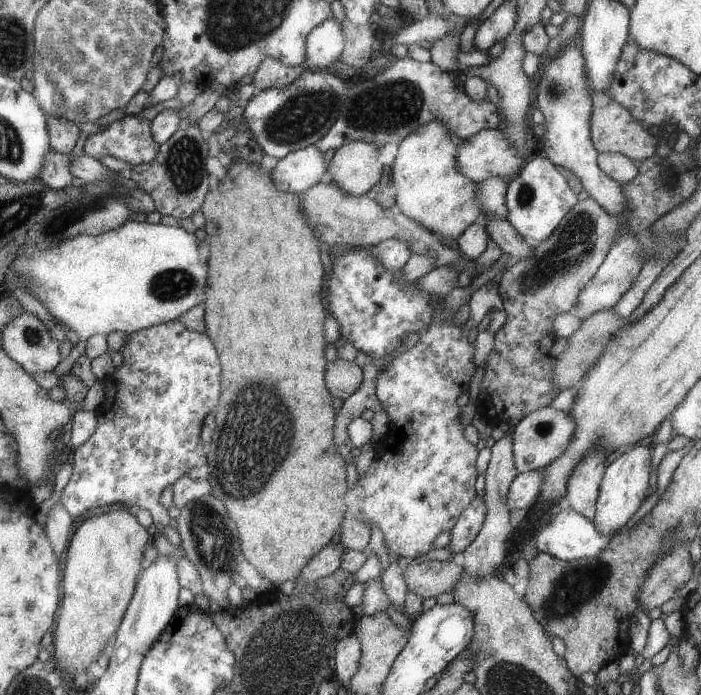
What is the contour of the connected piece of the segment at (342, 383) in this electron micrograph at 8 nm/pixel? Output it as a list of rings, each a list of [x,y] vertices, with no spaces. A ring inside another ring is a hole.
[[[336,359],[328,362],[324,378],[329,392],[345,400],[361,384],[362,370],[353,361]]]

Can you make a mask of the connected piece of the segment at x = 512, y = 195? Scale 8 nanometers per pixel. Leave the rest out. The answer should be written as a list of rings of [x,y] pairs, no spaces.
[[[541,155],[535,160],[526,161],[522,168],[511,178],[507,186],[507,207],[506,219],[509,224],[523,237],[540,243],[551,234],[561,220],[567,216],[567,212],[577,202],[577,195],[571,191],[564,177],[555,169],[555,165]]]

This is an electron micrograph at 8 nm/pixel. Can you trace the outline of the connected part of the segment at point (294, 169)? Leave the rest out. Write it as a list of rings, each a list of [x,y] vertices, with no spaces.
[[[309,145],[278,159],[269,174],[277,190],[297,194],[326,179],[326,164],[316,145]]]

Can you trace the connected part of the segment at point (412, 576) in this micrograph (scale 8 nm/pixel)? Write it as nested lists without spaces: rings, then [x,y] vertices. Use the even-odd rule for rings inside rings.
[[[457,559],[408,565],[403,571],[406,590],[418,594],[422,599],[435,597],[443,592],[452,592],[462,575],[462,570],[462,565]]]

